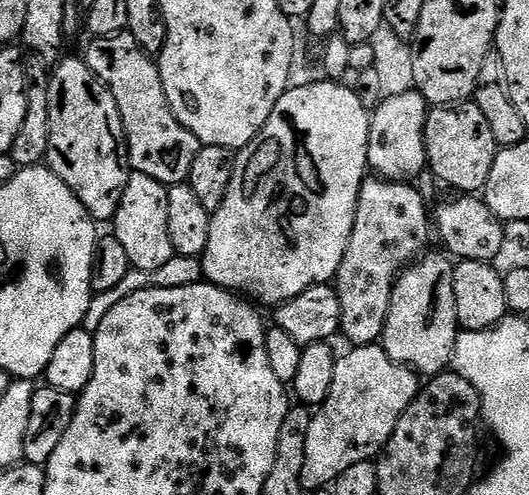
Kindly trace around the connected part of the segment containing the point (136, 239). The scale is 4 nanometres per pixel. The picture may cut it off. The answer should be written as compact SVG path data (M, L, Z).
M131 174L128 185L124 189L124 197L120 201L120 209L116 209L112 220L113 238L124 245L128 253L131 268L136 270L159 270L168 265L175 257L172 237L168 237L168 187L160 181L152 181L152 177Z

